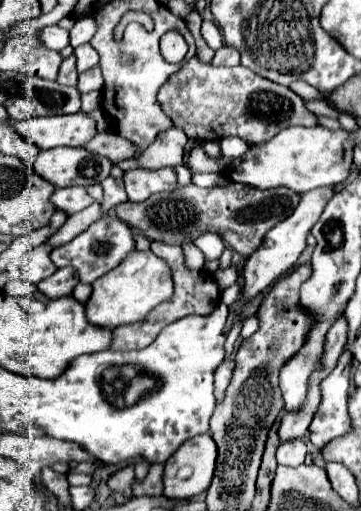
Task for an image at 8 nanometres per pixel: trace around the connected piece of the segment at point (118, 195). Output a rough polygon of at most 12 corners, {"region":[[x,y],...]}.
{"region":[[106,177],[102,215],[126,201],[122,179]]}

